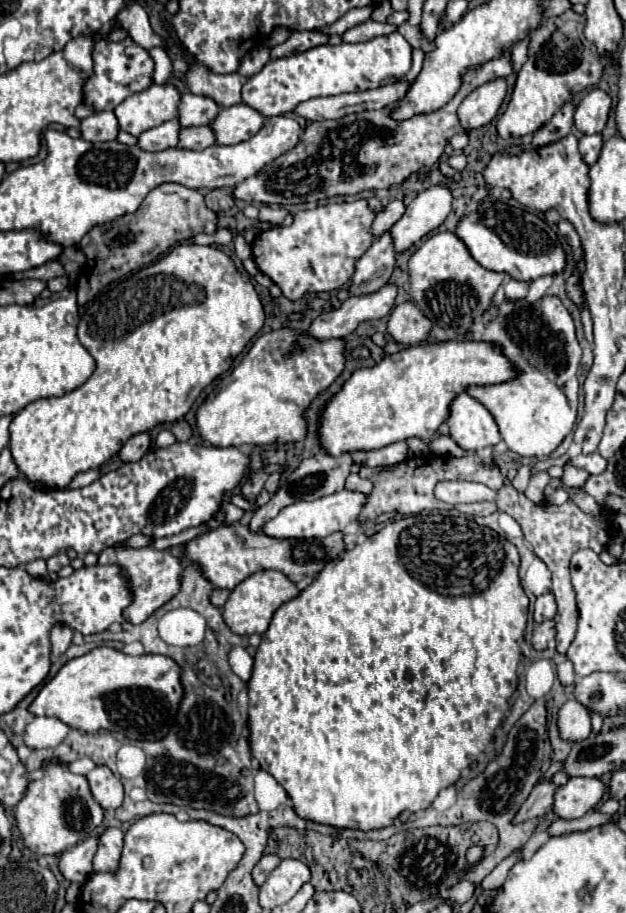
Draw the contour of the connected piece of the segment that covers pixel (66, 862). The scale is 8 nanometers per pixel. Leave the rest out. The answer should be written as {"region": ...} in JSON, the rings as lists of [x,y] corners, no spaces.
{"region":[[[87,838],[77,846],[65,850],[59,858],[59,872],[77,884],[85,884],[93,872],[93,858],[97,852],[97,838]]]}

